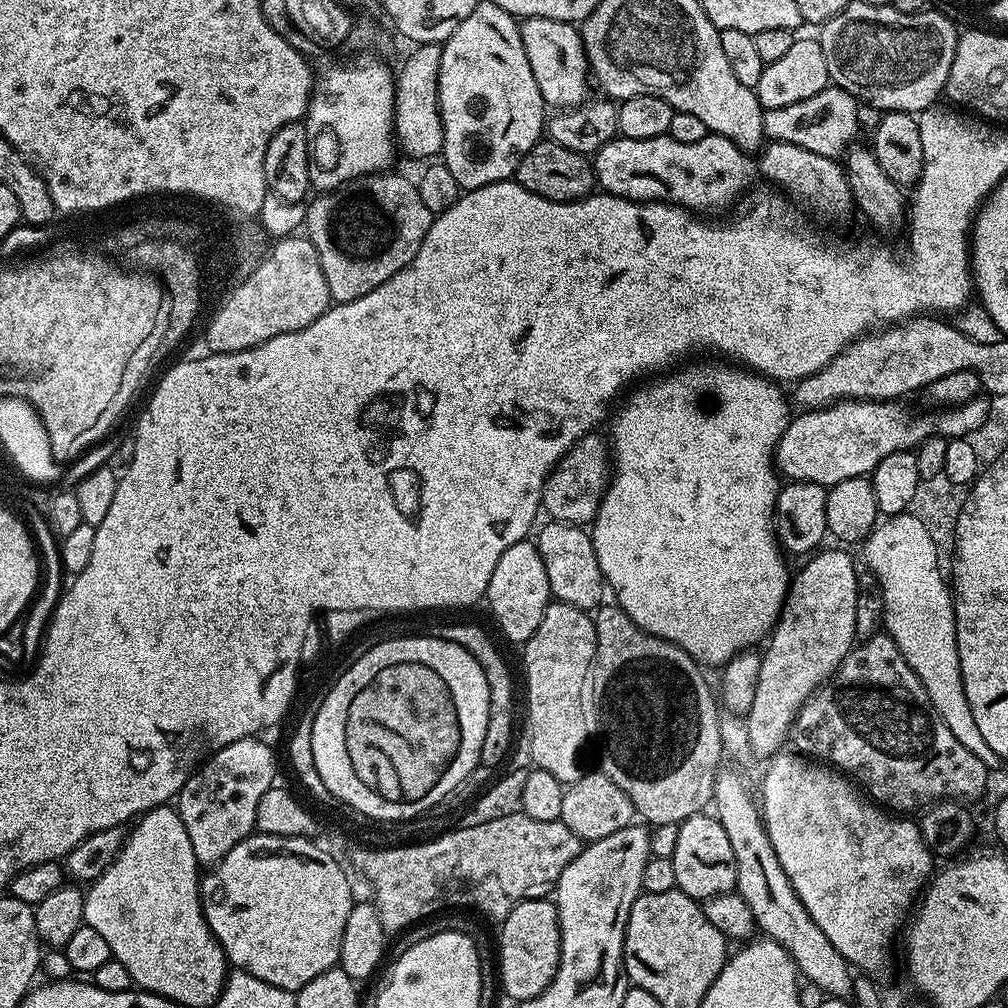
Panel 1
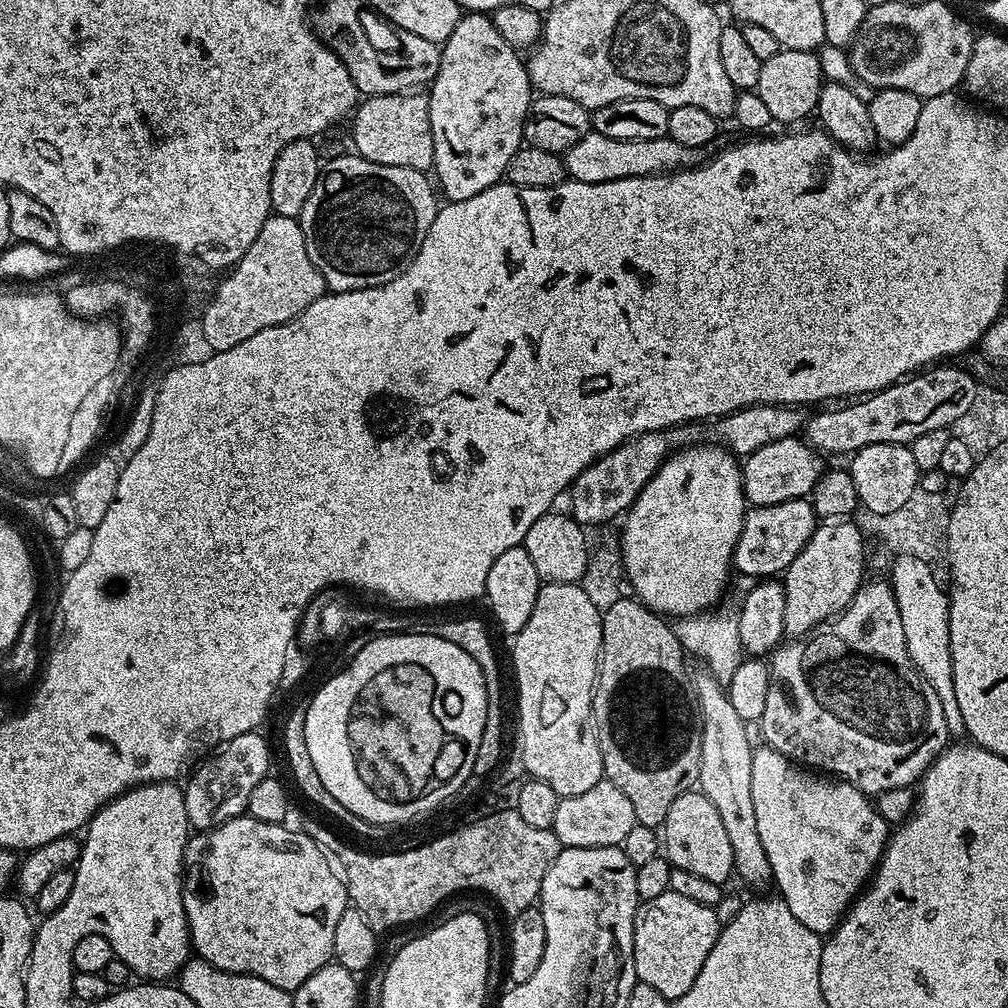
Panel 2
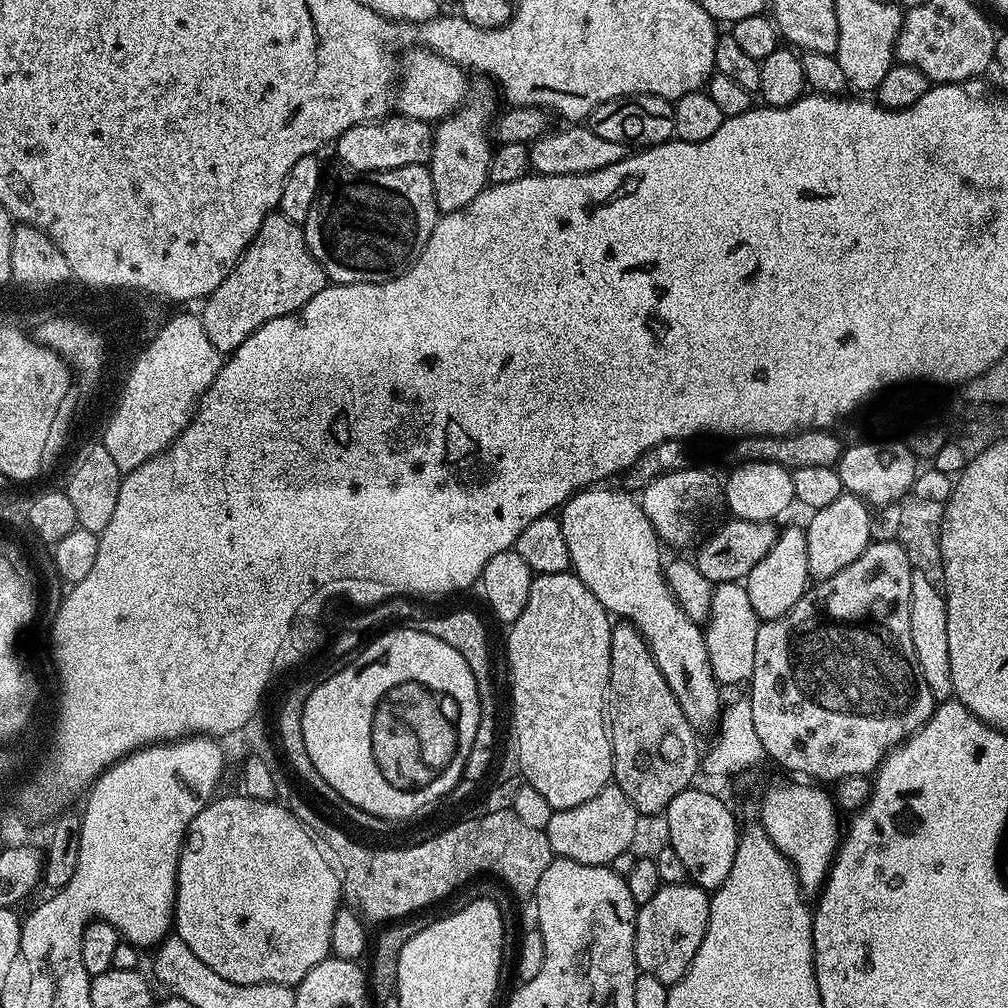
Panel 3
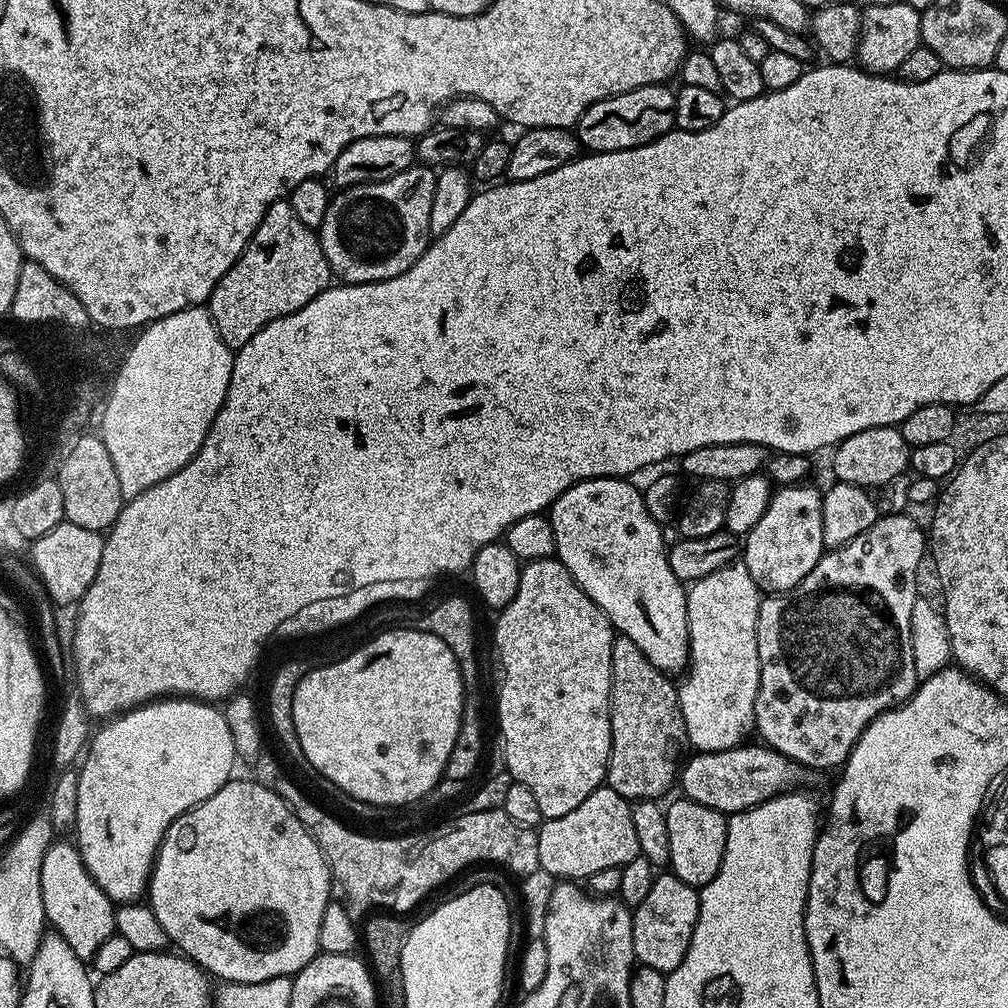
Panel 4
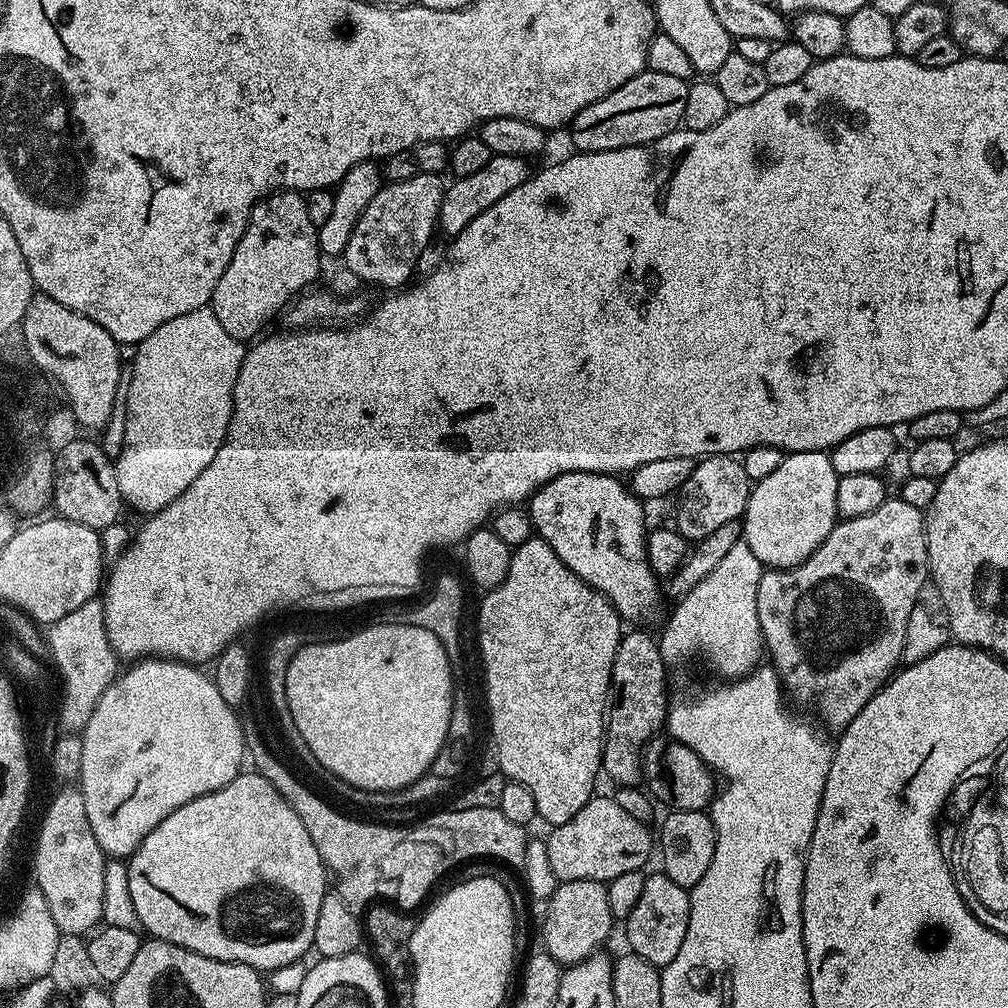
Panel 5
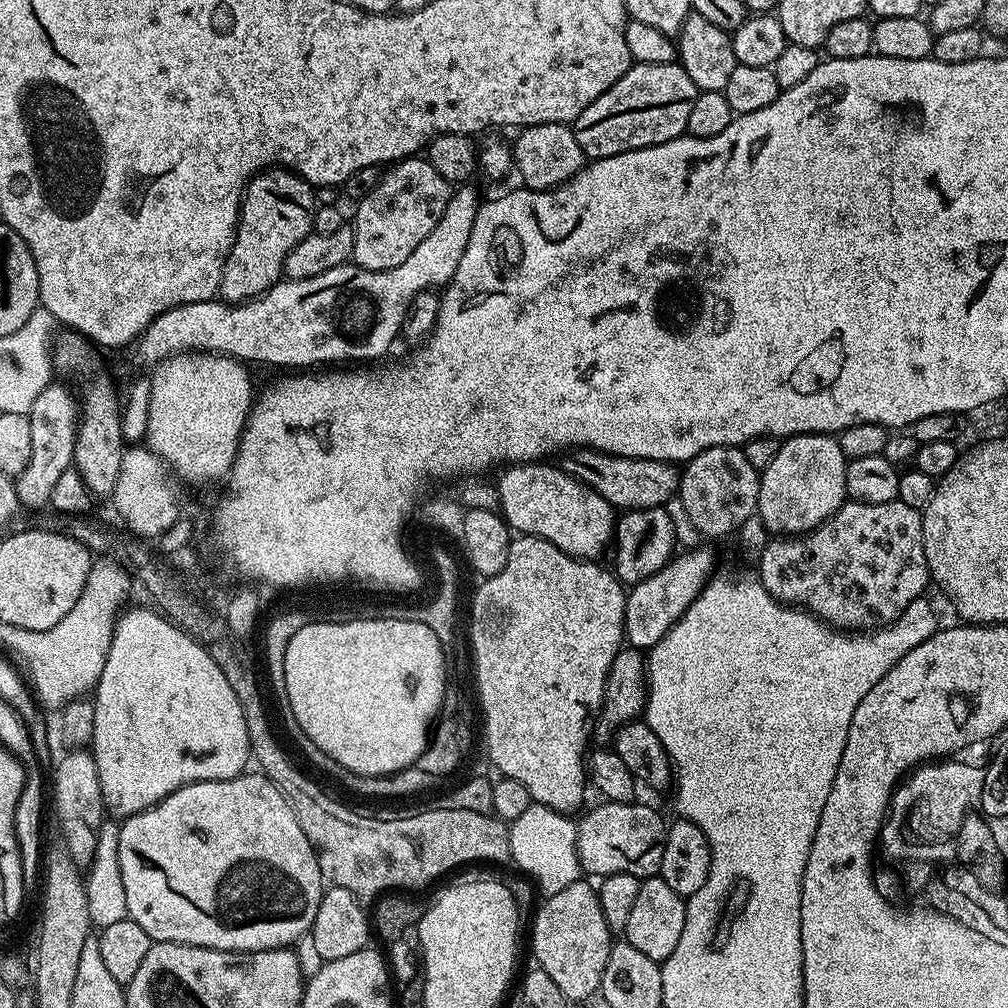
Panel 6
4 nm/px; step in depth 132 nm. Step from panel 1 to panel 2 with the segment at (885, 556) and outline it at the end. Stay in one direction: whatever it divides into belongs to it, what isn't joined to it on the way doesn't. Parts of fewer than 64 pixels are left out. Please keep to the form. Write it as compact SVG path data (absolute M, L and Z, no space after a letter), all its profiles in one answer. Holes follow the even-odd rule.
M897 555L892 561L890 583L896 594L898 614L902 614L902 631L906 634L906 650L914 666L934 686L938 702L942 702L942 714L946 714L946 726L953 737L965 735L962 710L958 710L958 697L954 695L954 666L950 658L950 622L948 621L949 593L938 582L922 558Z

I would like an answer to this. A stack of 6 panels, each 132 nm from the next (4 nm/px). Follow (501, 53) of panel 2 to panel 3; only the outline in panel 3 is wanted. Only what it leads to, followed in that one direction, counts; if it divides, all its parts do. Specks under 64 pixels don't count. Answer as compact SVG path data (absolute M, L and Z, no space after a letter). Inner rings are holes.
M488 92L475 96L463 108L439 121L434 128L430 167L436 207L441 213L462 212L488 184L488 171L494 151L494 144L490 139L490 125L494 120L492 96Z

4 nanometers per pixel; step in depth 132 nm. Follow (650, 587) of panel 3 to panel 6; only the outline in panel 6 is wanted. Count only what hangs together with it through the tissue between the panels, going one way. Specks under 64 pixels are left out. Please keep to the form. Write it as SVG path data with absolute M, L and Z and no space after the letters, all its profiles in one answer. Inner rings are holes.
M529 462L526 464L514 464L503 469L504 477L498 480L496 489L500 495L500 512L508 522L509 529L513 533L525 536L537 536L562 550L571 556L577 556L580 560L593 562L601 559L604 551L609 551L614 540L617 509L613 508L606 498L602 498L590 486L578 482L570 474L564 472L563 467L552 465L552 462Z

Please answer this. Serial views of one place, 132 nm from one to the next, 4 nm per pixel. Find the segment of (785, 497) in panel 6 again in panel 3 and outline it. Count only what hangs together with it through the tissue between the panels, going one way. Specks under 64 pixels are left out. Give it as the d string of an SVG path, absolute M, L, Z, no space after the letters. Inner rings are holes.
M781 527L774 546L770 546L770 554L766 554L766 558L762 558L762 562L750 570L743 586L761 621L773 620L786 614L786 610L790 610L790 606L794 606L794 602L798 602L798 598L802 598L810 587L804 528Z

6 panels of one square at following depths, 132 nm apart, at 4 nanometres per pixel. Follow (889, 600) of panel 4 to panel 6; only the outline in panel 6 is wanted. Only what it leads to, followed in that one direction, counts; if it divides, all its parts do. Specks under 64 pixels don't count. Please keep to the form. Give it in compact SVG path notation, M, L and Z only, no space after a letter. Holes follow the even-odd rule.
M897 499L877 504L848 500L828 521L818 525L810 533L801 534L795 538L769 539L765 548L758 555L758 561L760 561L760 569L758 569L760 581L775 600L779 600L781 604L799 606L837 630L875 630L883 628L885 624L893 624L902 614L902 610L910 606L910 602L921 599L930 584L926 550L924 549L924 517L921 509L906 506L906 502Z

